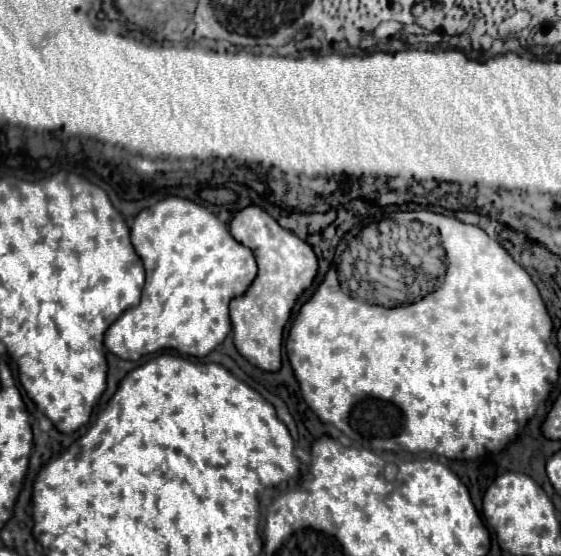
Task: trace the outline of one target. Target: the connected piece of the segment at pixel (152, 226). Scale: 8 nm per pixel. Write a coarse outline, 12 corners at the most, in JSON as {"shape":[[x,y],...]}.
{"shape":[[181,197],[143,209],[141,303],[107,329],[129,361],[207,357],[253,253]]}

